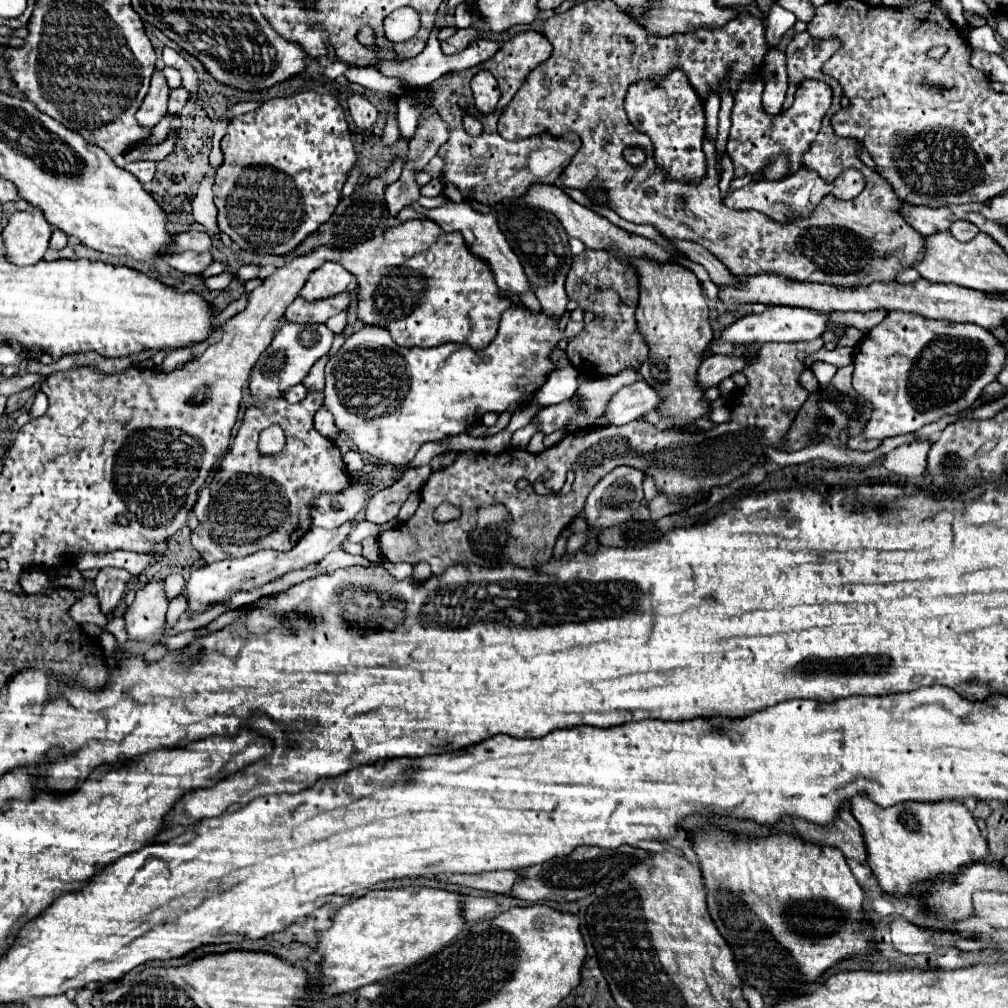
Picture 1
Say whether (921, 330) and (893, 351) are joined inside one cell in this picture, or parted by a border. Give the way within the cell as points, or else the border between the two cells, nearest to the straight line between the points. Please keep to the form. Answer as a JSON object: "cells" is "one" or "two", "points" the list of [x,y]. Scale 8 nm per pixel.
{"cells":"one","points":[[915,350],[905,351]]}

